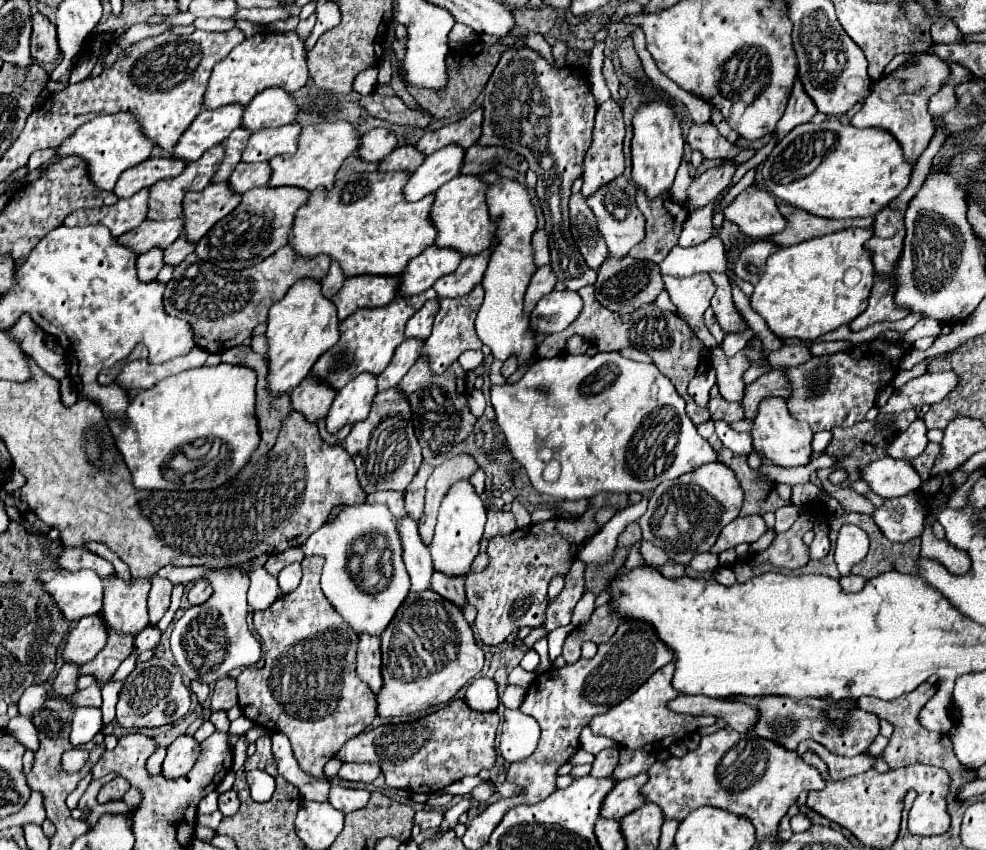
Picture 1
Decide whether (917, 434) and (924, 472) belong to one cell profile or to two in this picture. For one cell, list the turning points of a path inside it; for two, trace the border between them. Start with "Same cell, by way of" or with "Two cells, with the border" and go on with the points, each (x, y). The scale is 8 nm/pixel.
Two cells, with the border (909, 461), (913, 458), (917, 458), (919, 454), (922, 454), (923, 450), (925, 450), (927, 444), (930, 441)

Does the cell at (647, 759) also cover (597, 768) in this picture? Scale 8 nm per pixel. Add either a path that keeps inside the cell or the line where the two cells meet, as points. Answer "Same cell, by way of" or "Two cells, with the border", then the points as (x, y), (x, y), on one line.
Two cells, with the border (610, 777), (610, 775), (613, 773), (613, 770), (615, 770), (615, 768), (618, 766), (621, 748)

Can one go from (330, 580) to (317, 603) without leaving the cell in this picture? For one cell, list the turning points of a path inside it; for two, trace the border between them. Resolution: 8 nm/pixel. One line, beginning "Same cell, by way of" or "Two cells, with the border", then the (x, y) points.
Two cells, with the border (323, 564), (322, 574), (320, 575), (321, 590), (325, 598), (331, 603), (331, 606), (340, 614), (340, 617), (343, 617), (344, 621), (351, 625)

